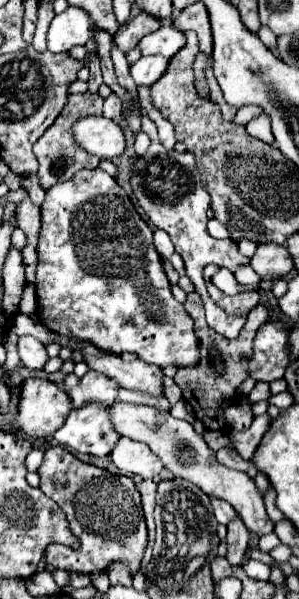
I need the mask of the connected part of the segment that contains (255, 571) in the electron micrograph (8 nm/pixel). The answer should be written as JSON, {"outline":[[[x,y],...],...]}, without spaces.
{"outline":[[[246,559],[246,563],[242,567],[248,573],[248,577],[252,577],[252,579],[258,579],[258,581],[268,581],[270,579],[270,569],[262,561]]]}

